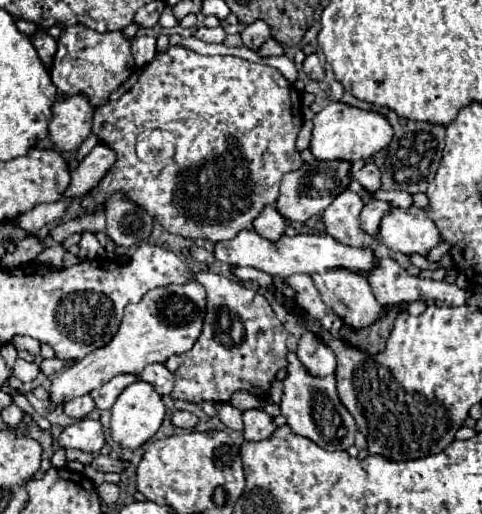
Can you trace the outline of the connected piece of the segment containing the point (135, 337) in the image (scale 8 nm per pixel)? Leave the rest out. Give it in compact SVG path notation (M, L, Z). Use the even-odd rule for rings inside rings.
M191 280L187 284L169 284L163 288L149 290L137 304L125 306L125 316L113 340L105 344L105 348L97 348L83 360L75 362L73 366L65 368L63 372L51 378L49 412L65 402L89 394L95 388L101 388L117 374L141 374L147 364L165 362L173 354L185 354L201 334L203 318L205 318L205 288Z

